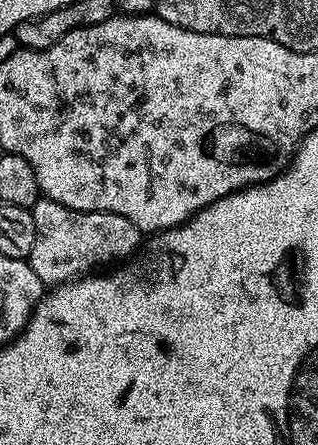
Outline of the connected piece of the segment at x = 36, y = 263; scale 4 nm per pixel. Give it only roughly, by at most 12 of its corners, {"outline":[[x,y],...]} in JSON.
{"outline":[[31,210],[27,262],[46,285],[138,254],[141,230],[119,213]]}

